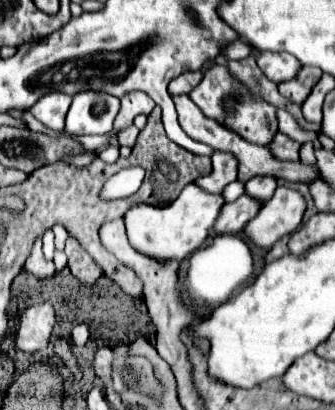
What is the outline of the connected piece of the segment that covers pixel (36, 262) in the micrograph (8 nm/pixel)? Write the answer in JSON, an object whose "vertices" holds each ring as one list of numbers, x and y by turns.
{"vertices":[[41,238,35,240,33,244,33,250,31,250,31,256,29,256,29,272,39,276,39,278,45,278,45,276,53,276,55,274,55,266,51,260,45,260,43,256,43,250,41,250]]}

